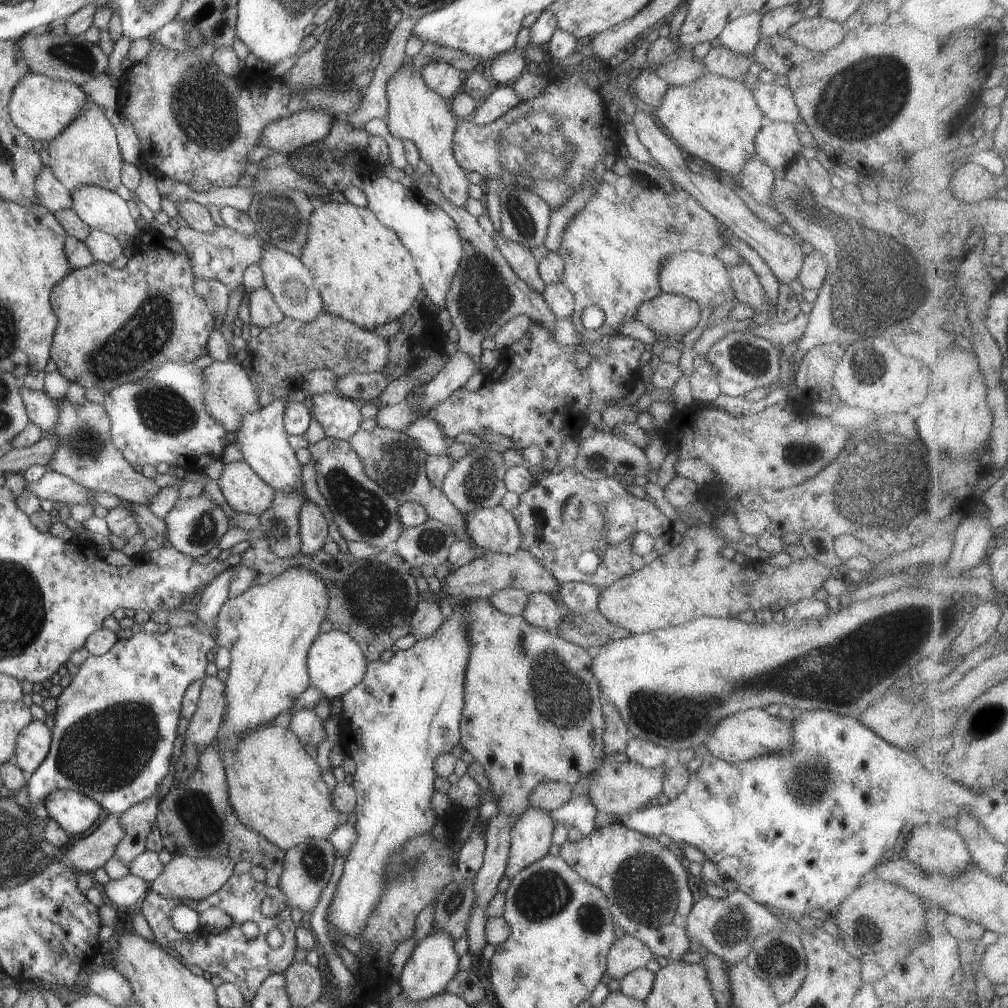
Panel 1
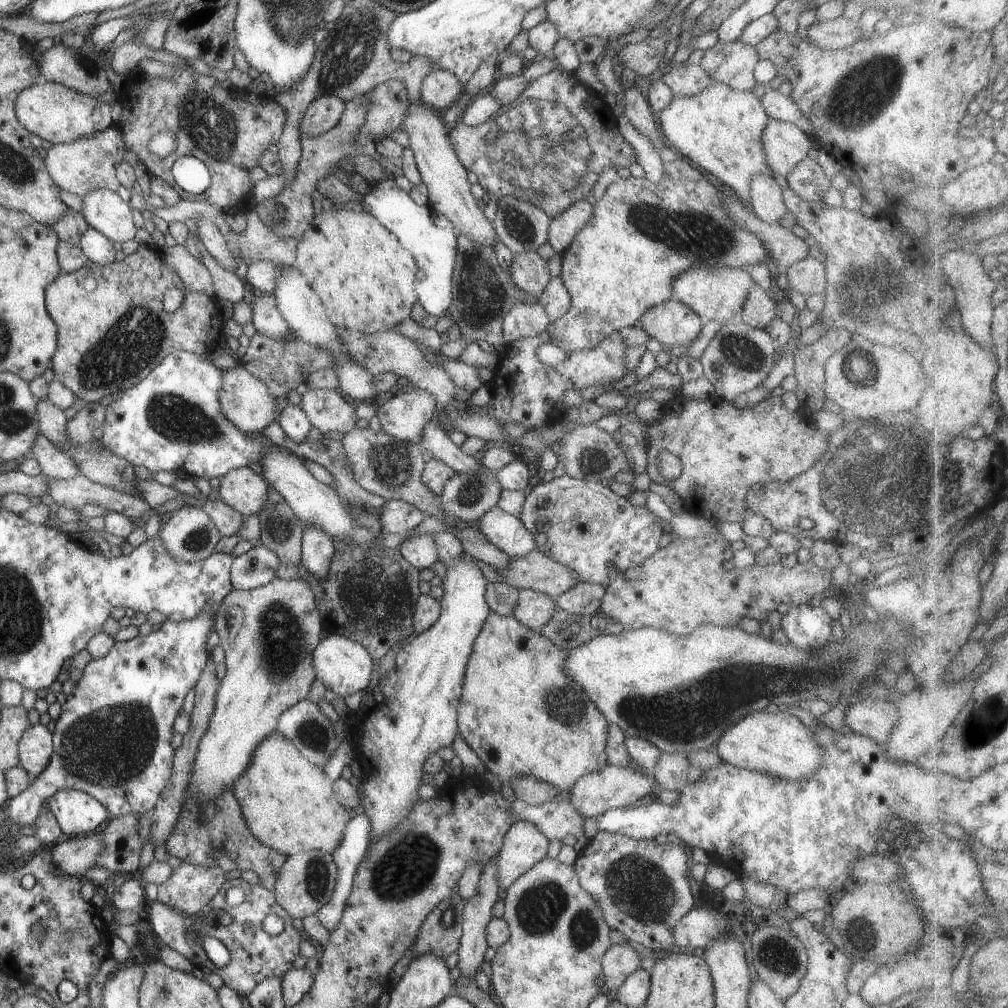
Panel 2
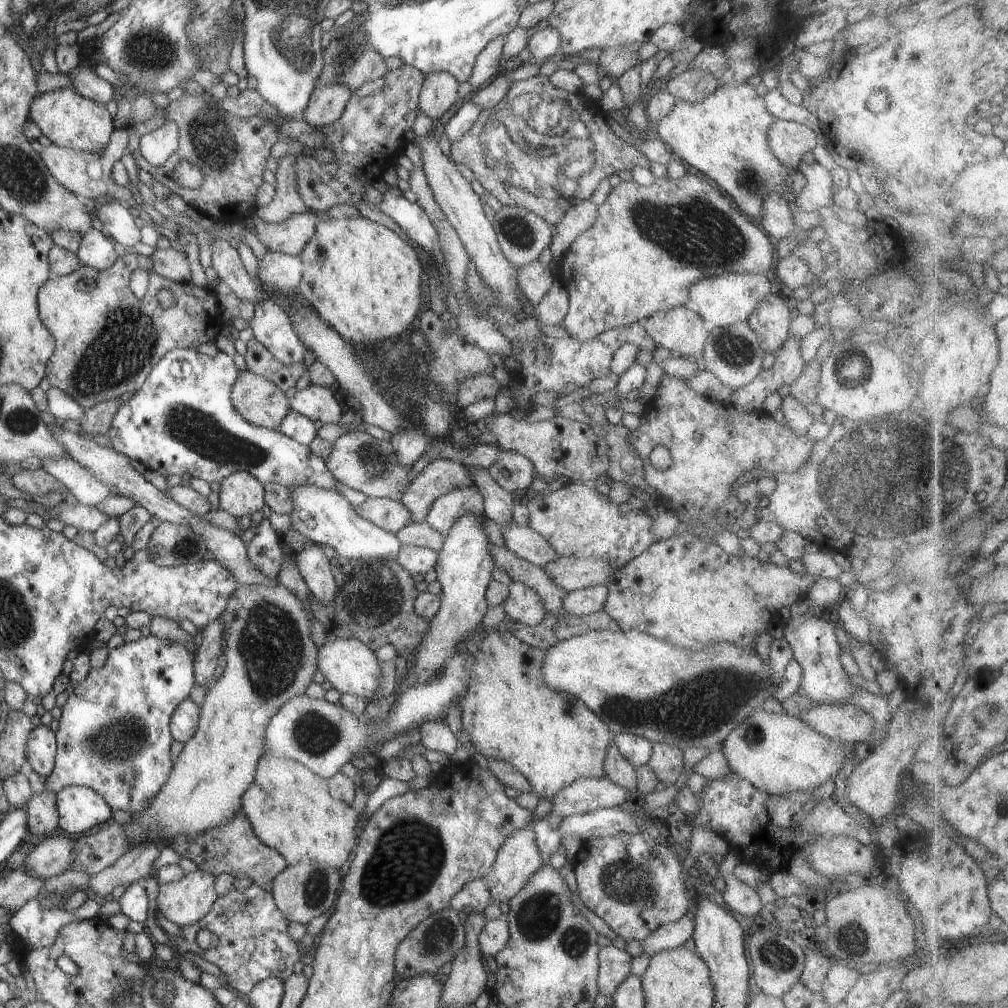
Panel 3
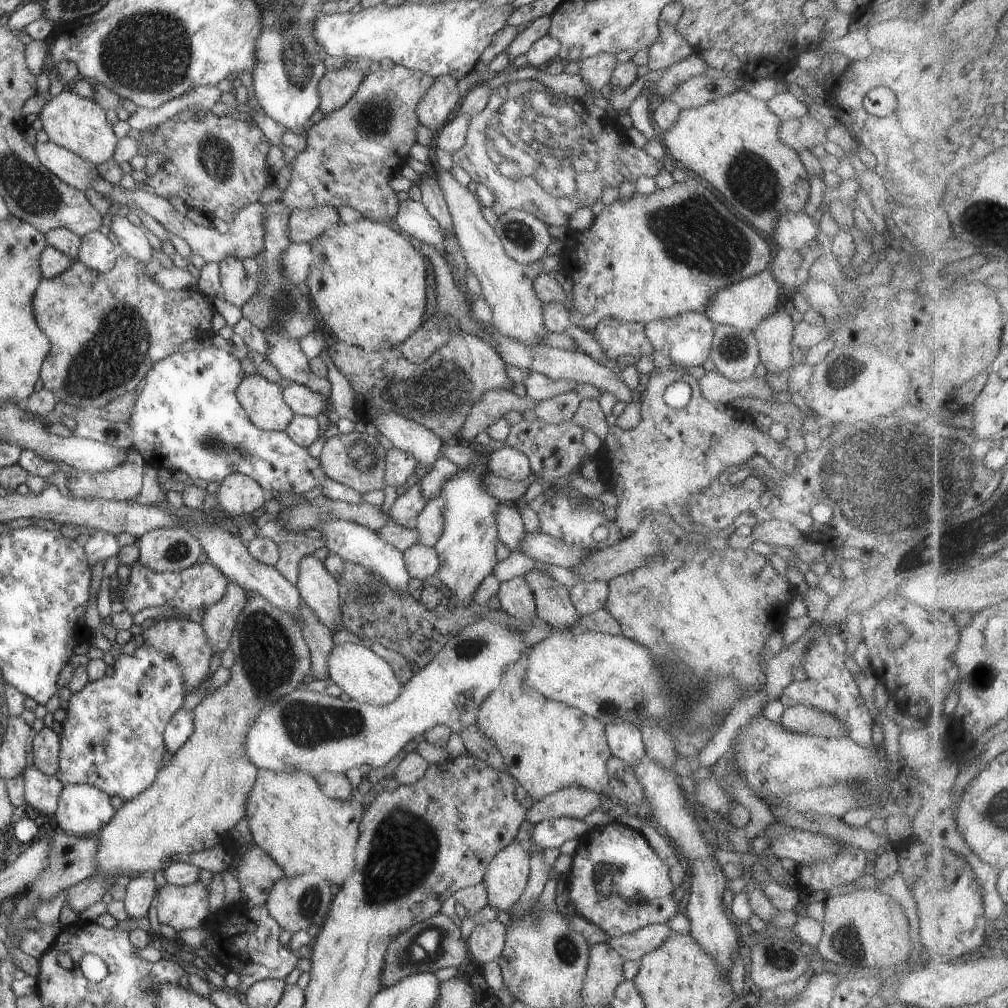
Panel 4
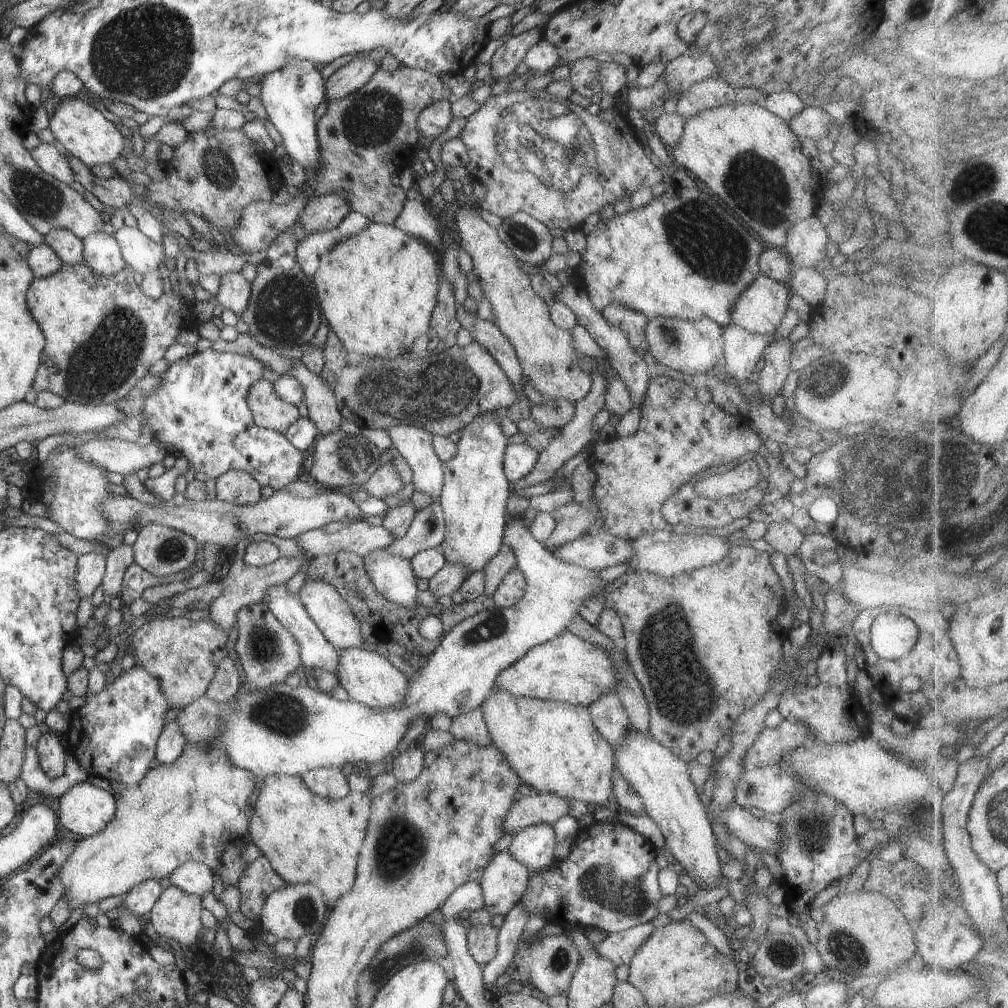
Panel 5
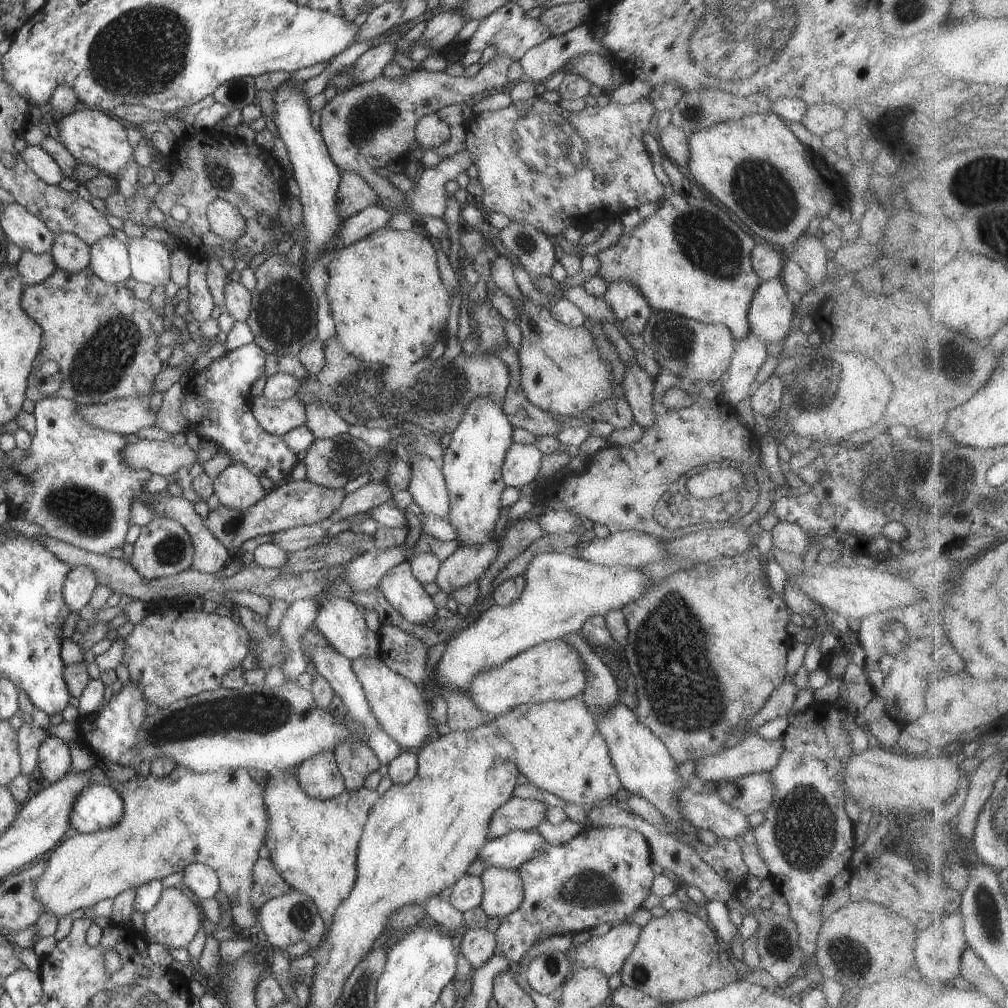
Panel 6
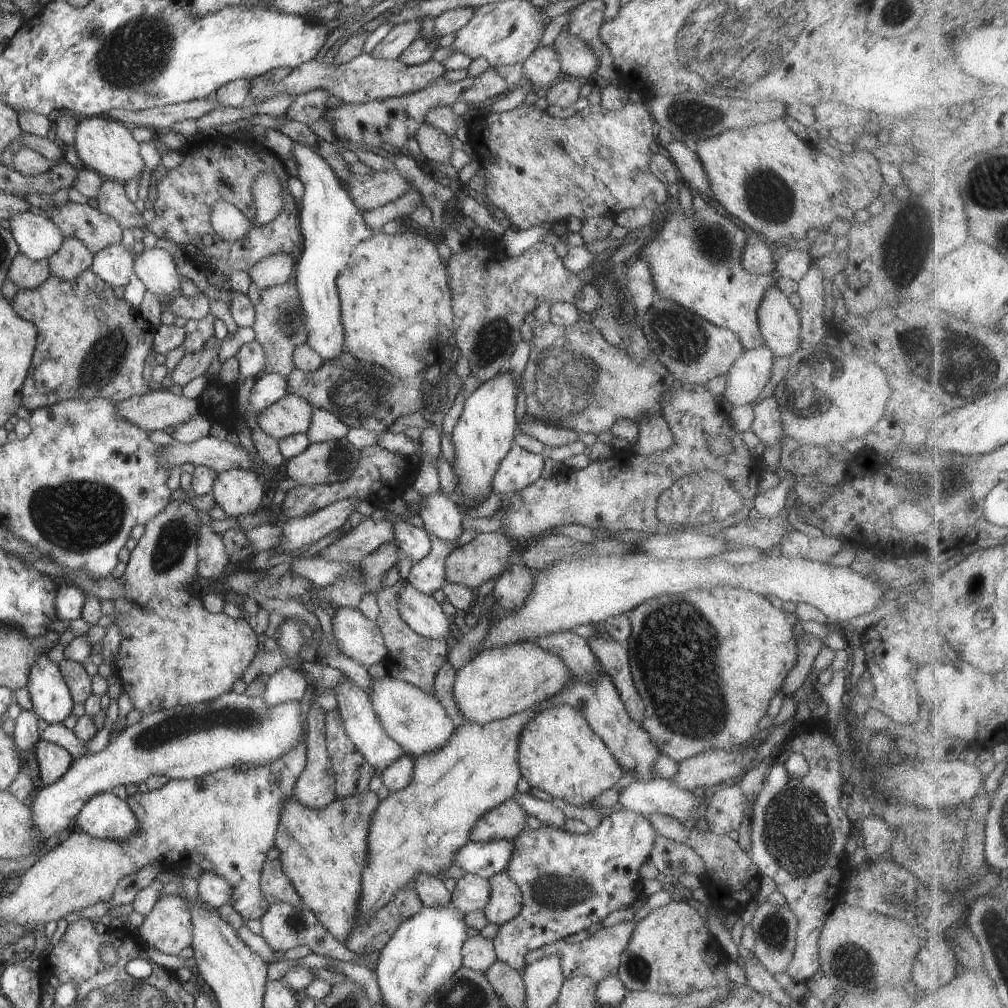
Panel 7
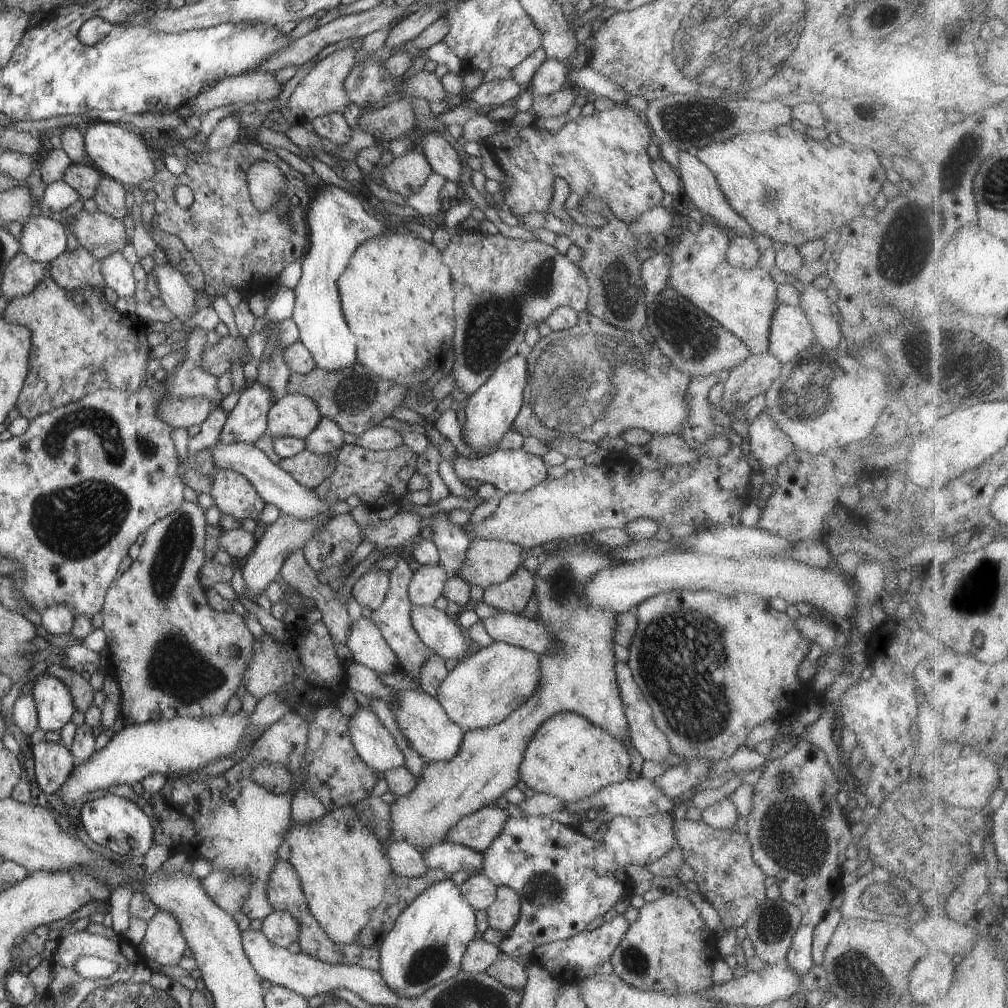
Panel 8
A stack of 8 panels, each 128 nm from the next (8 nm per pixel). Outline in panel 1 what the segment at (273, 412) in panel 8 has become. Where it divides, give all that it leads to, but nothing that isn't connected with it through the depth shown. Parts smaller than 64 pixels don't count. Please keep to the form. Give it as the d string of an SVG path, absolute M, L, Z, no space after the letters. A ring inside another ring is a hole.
M211 361L203 368L202 374L206 381L206 390L203 393L206 412L217 420L227 433L237 431L247 414L256 412L262 407L241 365L227 361Z

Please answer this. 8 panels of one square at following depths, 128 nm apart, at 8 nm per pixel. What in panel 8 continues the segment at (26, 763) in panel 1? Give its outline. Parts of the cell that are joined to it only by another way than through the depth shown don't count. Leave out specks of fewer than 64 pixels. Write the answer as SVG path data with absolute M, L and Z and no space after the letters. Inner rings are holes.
M41 740L32 745L35 781L45 795L55 793L68 780L75 765L72 755L59 743Z

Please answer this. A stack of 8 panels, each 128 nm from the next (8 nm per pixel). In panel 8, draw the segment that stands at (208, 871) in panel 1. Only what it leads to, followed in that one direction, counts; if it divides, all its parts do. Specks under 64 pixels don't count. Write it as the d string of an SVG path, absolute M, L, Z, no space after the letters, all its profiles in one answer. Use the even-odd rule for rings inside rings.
M158 911L147 922L145 936L134 949L139 958L143 956L161 966L176 966L186 947L173 916Z

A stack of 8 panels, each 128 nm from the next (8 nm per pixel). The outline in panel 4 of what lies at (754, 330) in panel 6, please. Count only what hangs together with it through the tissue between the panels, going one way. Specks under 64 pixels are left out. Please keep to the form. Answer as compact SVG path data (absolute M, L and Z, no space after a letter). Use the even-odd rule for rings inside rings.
M765 269L763 272L739 280L739 282L733 282L727 288L713 294L713 298L709 298L706 312L703 310L703 314L706 314L707 318L716 325L729 325L752 331L753 326L757 326L759 320L767 318L767 314L771 314L775 310L777 298L779 298L779 285L769 270Z

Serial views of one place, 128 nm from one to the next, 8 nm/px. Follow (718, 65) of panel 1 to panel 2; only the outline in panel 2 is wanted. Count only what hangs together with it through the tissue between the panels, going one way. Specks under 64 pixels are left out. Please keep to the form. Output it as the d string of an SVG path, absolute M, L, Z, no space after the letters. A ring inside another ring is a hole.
M717 39L717 42L711 48L703 51L698 64L708 72L713 82L721 82L729 86L729 88L735 88L735 90L751 91L756 83L755 78L753 78L756 59L754 46L743 44L740 41L721 42L721 40Z

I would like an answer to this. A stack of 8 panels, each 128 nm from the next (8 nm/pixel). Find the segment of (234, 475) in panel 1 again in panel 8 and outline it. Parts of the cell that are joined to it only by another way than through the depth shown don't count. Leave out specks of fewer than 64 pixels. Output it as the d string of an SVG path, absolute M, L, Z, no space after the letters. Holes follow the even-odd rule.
M219 469L213 478L208 494L221 514L239 521L246 518L257 521L265 503L245 476L232 469Z

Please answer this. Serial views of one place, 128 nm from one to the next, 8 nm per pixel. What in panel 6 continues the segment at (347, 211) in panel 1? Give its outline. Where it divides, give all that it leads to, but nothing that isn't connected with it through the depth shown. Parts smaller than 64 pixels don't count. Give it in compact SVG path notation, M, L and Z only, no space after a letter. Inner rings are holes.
M386 225L330 255L325 296L335 324L334 336L341 347L358 360L383 364L388 368L407 369L421 356L427 357L437 338L445 334L450 305L447 288L439 278L433 244L415 232L400 232Z

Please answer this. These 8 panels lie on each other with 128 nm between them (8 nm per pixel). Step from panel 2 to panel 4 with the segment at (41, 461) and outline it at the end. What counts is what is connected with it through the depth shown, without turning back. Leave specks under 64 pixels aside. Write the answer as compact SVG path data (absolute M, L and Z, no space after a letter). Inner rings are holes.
M127 448L127 458L119 466L103 472L81 472L71 468L69 480L65 478L65 487L73 497L82 499L103 498L103 500L131 501L138 496L141 487L141 470L145 464L141 454L137 450Z

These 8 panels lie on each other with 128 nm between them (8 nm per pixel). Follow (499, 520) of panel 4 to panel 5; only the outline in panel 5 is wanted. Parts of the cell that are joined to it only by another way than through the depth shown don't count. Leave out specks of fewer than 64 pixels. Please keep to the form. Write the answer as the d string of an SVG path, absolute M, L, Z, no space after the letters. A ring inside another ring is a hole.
M521 516L508 517L507 524L504 528L502 535L502 542L513 550L516 559L515 568L521 572L524 577L524 594L521 596L520 600L517 600L516 604L506 608L495 607L491 604L489 609L484 609L483 611L478 611L474 616L465 618L462 622L456 624L451 628L450 632L447 632L445 637L441 637L440 644L431 652L426 666L419 668L416 674L408 680L408 688L406 689L406 698L397 707L390 707L385 709L373 709L367 707L366 705L351 701L347 699L346 701L335 700L331 698L330 693L321 693L320 691L311 690L311 688L297 686L296 688L291 688L291 686L286 686L283 683L272 683L268 688L263 688L261 690L255 689L254 691L246 691L245 693L237 693L233 697L230 697L224 702L218 702L209 699L207 696L199 696L195 698L190 704L182 707L177 716L173 718L173 723L178 727L179 731L182 731L183 741L187 745L192 745L194 748L204 748L213 749L216 747L220 749L227 761L236 768L244 769L250 771L255 778L263 778L267 776L272 776L275 774L283 775L301 775L303 772L309 771L310 769L315 769L316 767L339 767L341 768L346 763L355 764L356 767L365 767L369 763L377 762L382 760L388 763L390 758L396 753L396 746L402 740L404 732L408 726L408 723L413 719L417 718L419 714L425 717L428 721L431 716L437 712L442 712L447 714L451 719L456 715L456 712L465 713L477 706L480 706L491 694L490 689L492 688L493 682L496 680L497 674L502 672L503 669L508 668L513 662L516 662L527 650L530 650L533 646L539 645L540 643L552 640L558 633L566 631L566 627L572 622L572 619L578 614L580 605L592 597L597 597L603 594L604 586L601 582L601 578L598 576L597 571L592 569L585 569L584 567L579 567L576 565L566 564L561 560L558 560L552 553L547 551L543 546L531 537L530 530L525 529L521 525Z

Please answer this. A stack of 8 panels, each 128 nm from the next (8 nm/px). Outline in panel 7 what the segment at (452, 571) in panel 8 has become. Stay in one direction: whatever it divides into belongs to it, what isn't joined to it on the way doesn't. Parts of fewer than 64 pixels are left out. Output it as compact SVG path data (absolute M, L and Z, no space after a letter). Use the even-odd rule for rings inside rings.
M442 492L421 497L417 514L423 521L423 529L430 536L453 545L462 534L462 510Z

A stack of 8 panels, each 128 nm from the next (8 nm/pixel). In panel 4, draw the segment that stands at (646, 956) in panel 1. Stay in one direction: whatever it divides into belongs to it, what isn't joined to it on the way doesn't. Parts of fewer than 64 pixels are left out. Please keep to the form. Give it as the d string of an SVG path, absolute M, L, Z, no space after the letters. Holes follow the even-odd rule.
M606 942L589 945L589 962L581 984L581 1005L610 1004L615 988L624 979L623 960Z

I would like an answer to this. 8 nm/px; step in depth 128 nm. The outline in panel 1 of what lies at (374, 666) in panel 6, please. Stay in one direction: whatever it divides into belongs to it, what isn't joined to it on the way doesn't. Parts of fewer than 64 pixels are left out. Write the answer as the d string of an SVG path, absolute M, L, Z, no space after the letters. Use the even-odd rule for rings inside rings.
M335 630L327 634L319 634L310 645L306 668L310 685L317 688L326 698L340 697L357 685L366 672L366 659L361 653L361 648L347 635Z

